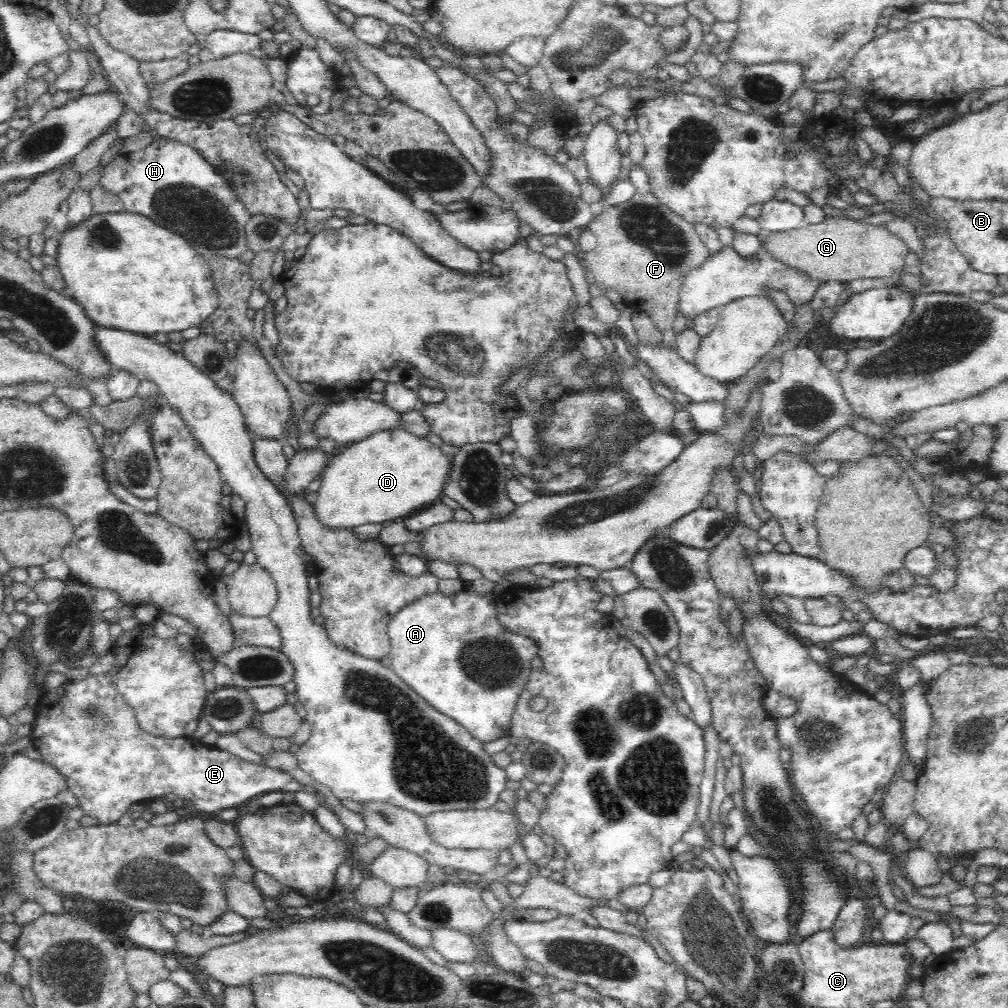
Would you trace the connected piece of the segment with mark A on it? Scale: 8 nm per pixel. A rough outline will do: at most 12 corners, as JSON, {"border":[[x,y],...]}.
{"border":[[430,593],[390,668],[476,740],[509,736],[539,644],[492,593]]}

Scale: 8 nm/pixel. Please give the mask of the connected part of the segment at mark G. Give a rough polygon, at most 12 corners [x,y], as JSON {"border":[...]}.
{"border":[[827,217],[757,238],[826,282],[878,281],[910,253],[889,231]]}

